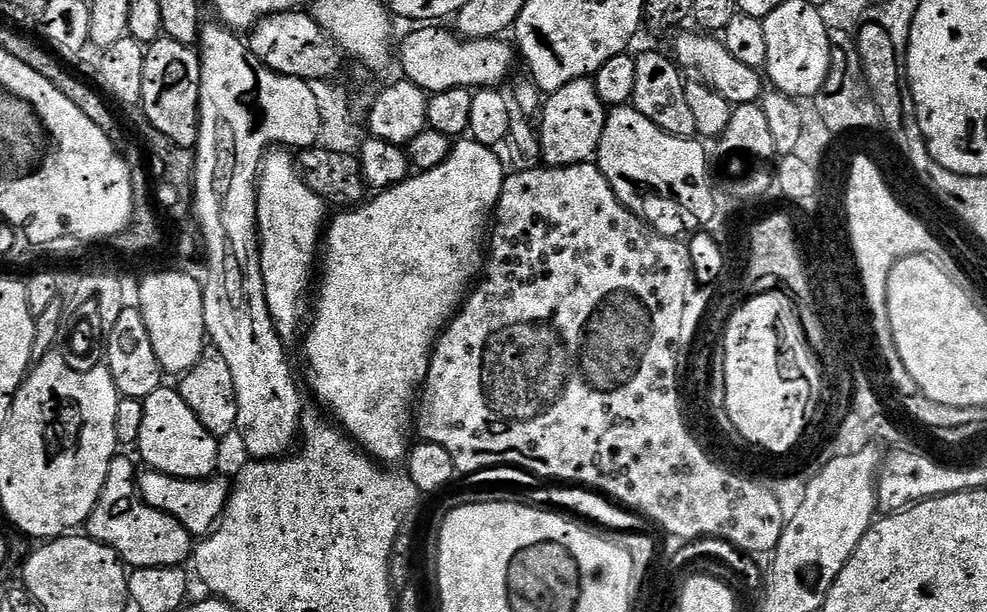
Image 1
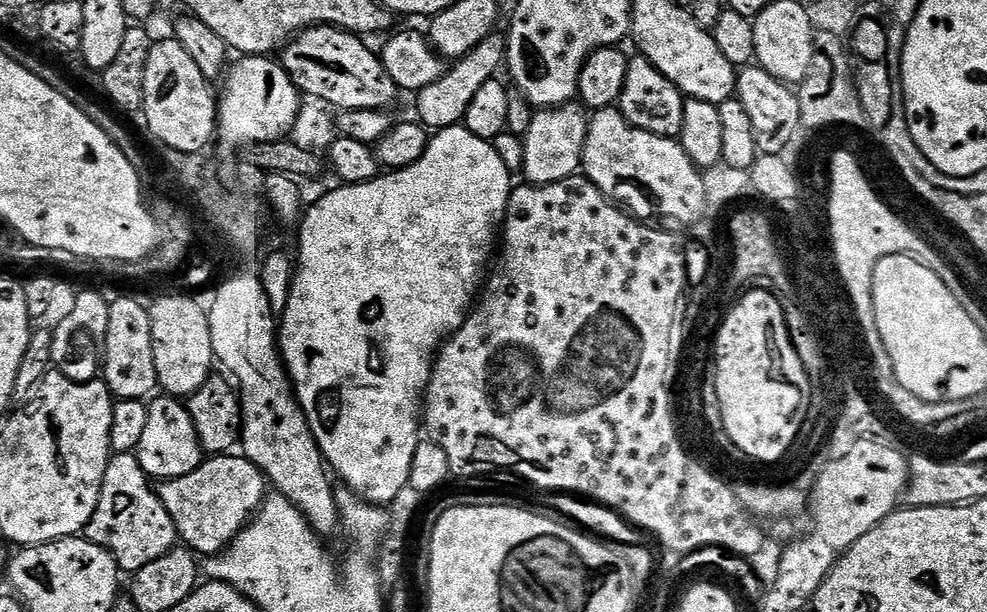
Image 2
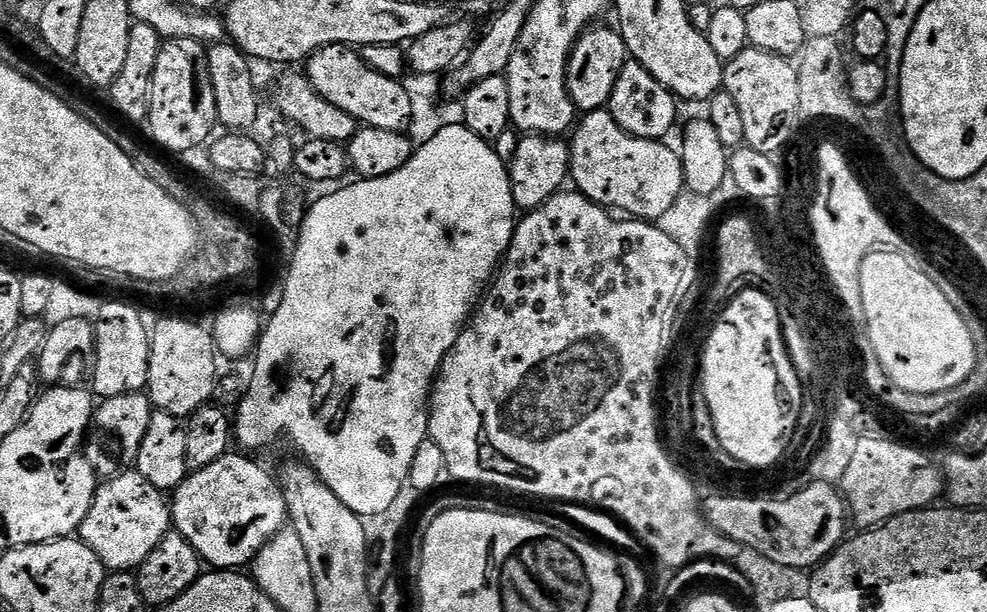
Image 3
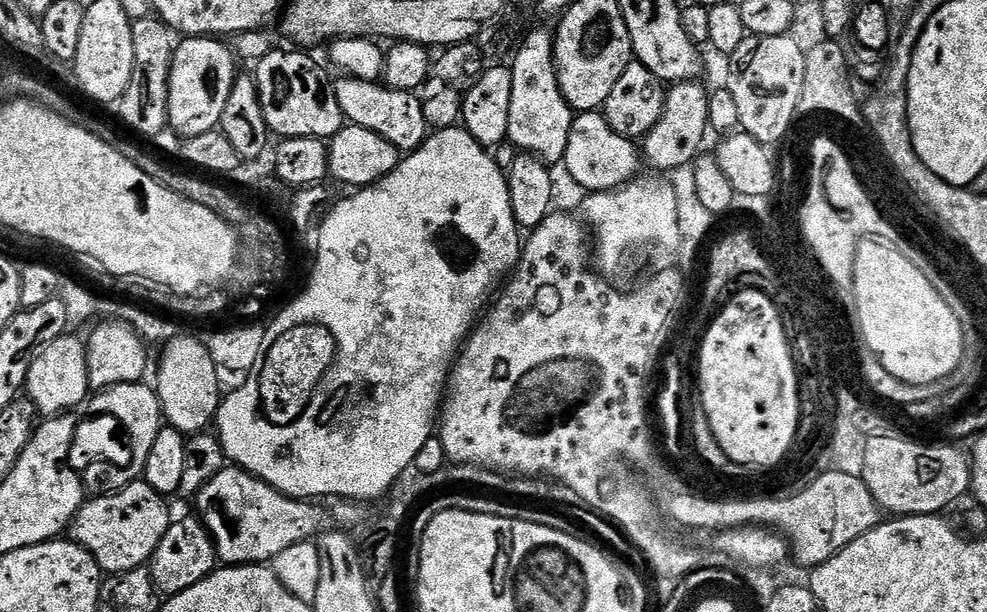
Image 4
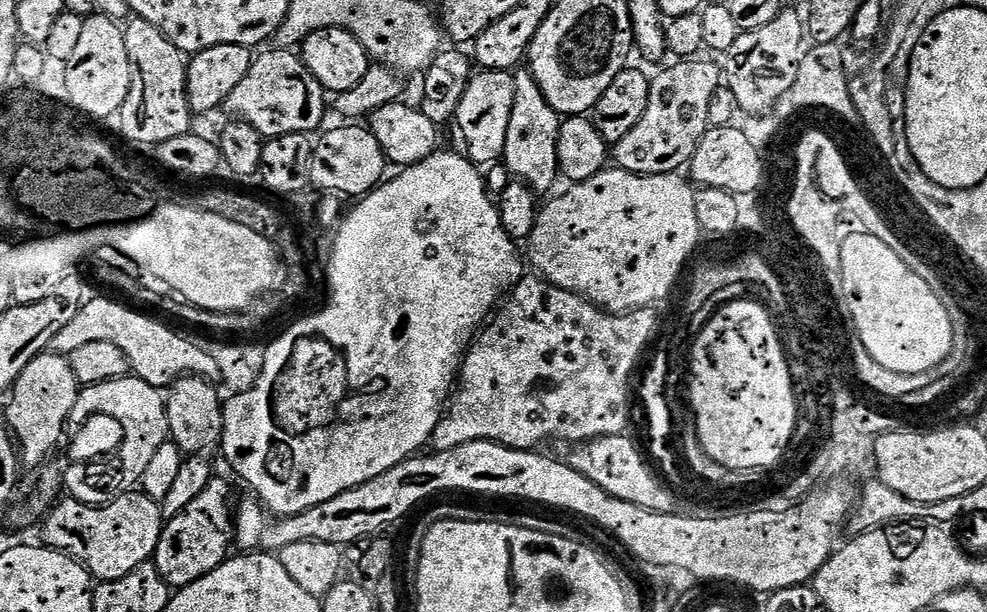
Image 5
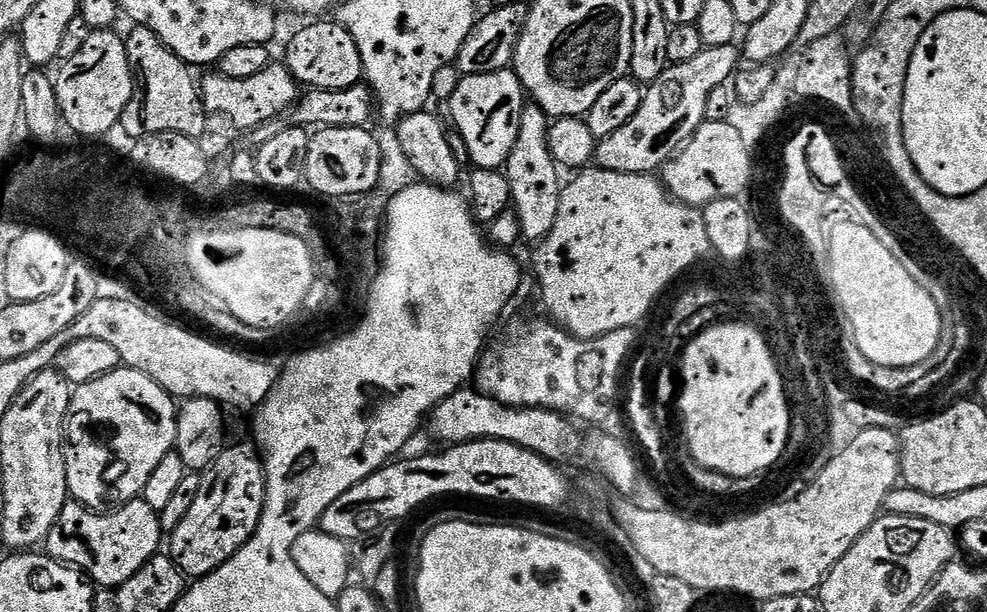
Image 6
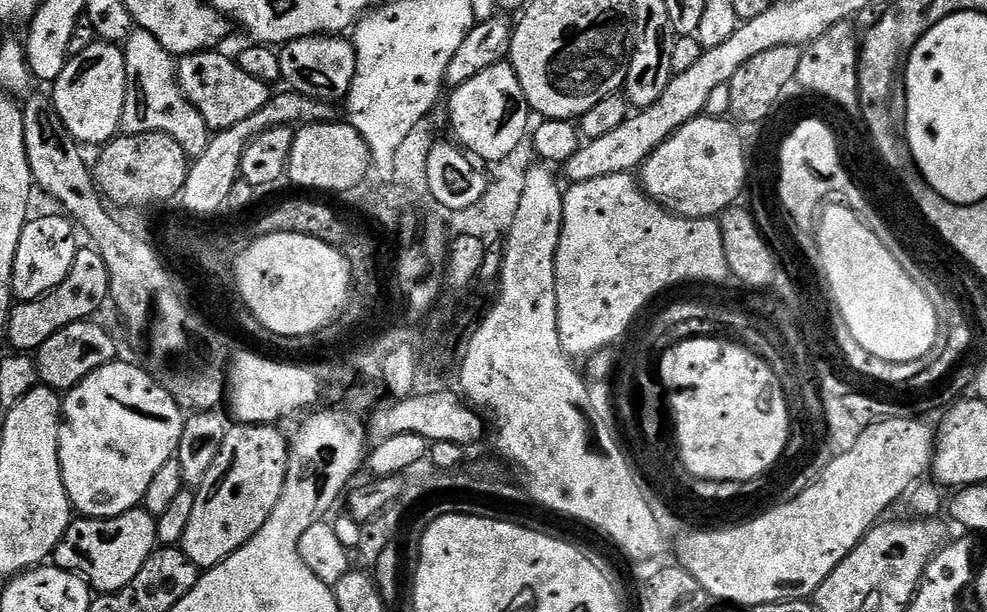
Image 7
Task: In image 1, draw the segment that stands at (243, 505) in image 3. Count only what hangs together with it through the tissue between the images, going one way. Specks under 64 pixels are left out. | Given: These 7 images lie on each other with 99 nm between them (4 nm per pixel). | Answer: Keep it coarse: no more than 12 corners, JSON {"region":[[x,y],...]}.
{"region":[[139,473],[140,496],[203,538],[227,513],[233,485]]}

